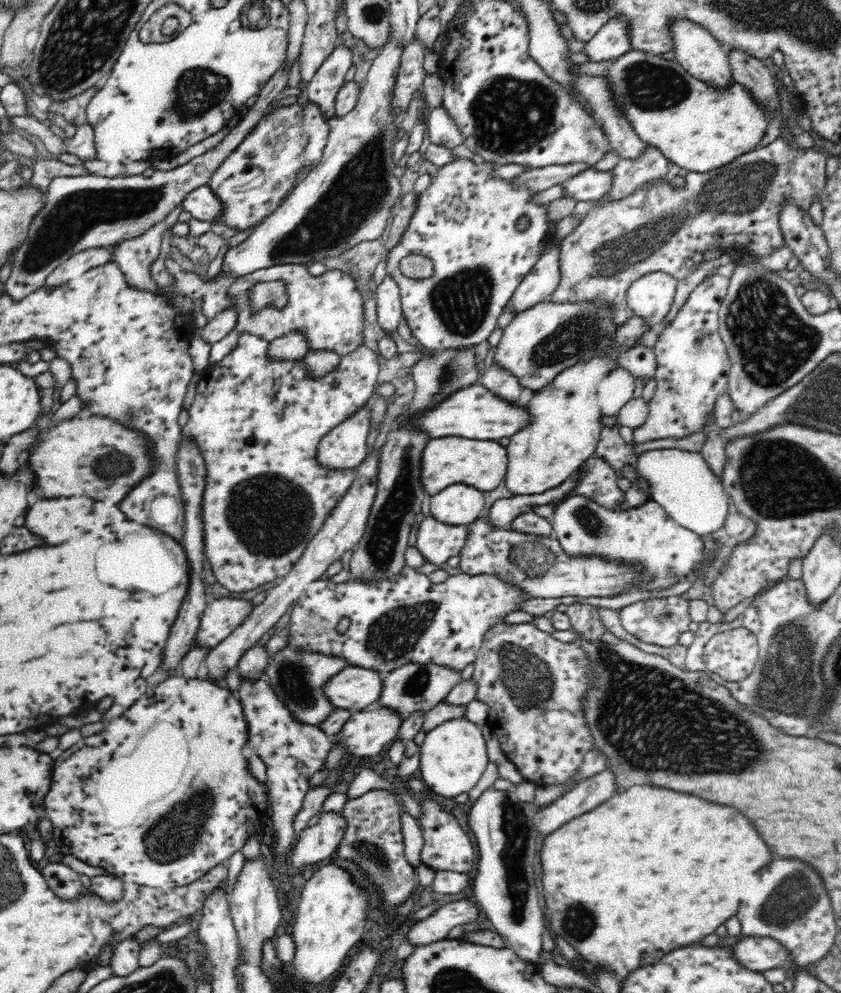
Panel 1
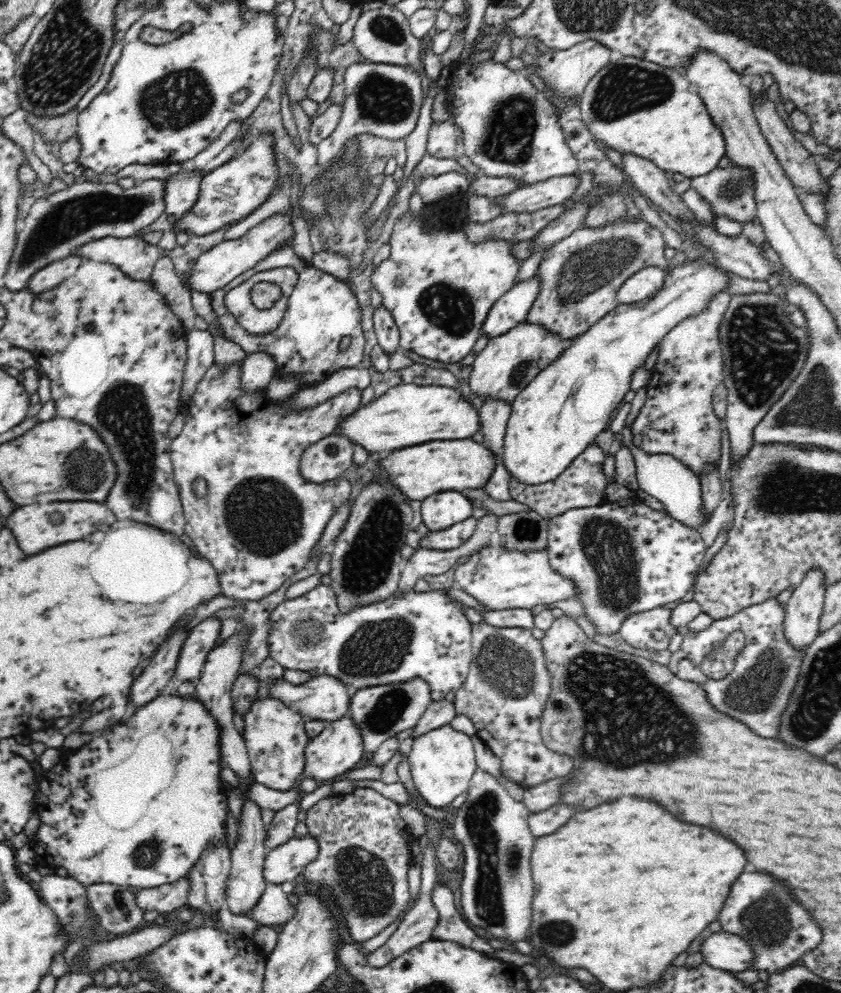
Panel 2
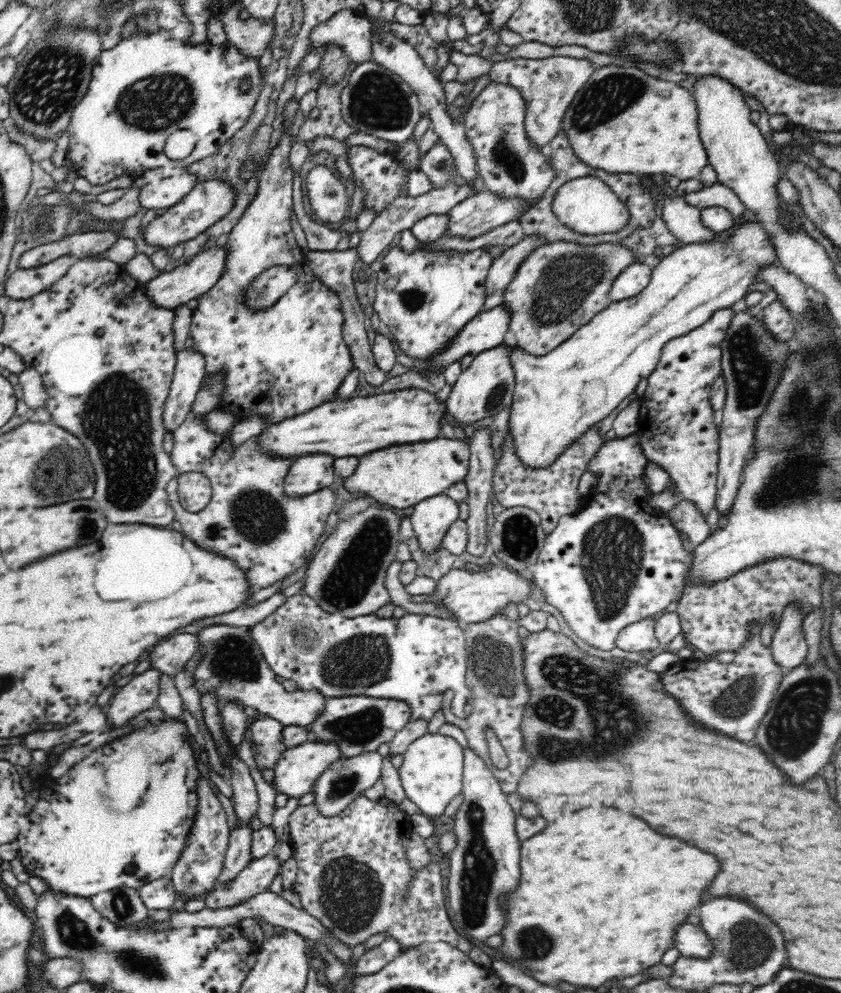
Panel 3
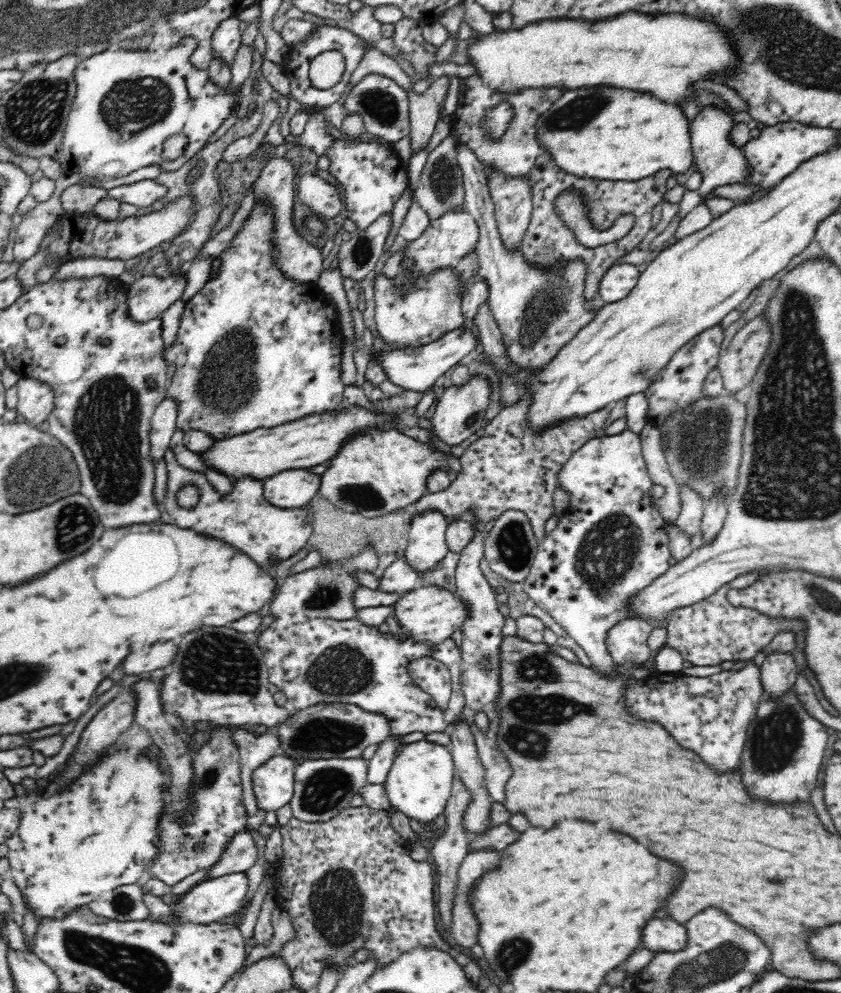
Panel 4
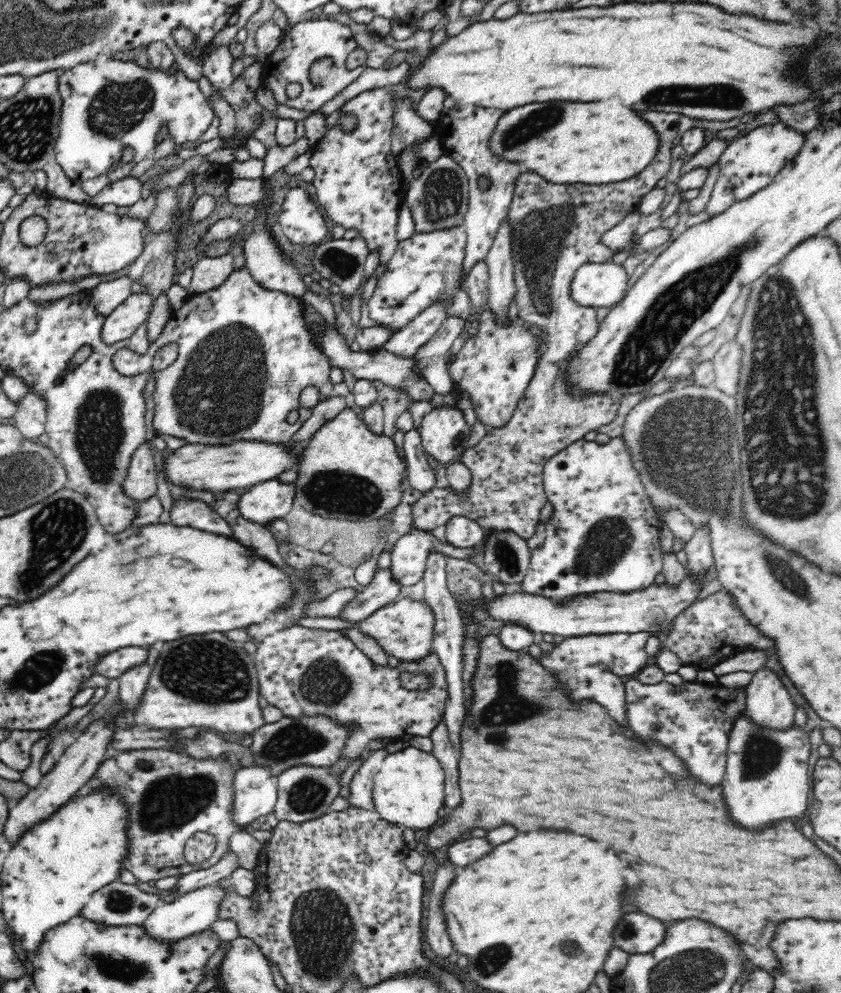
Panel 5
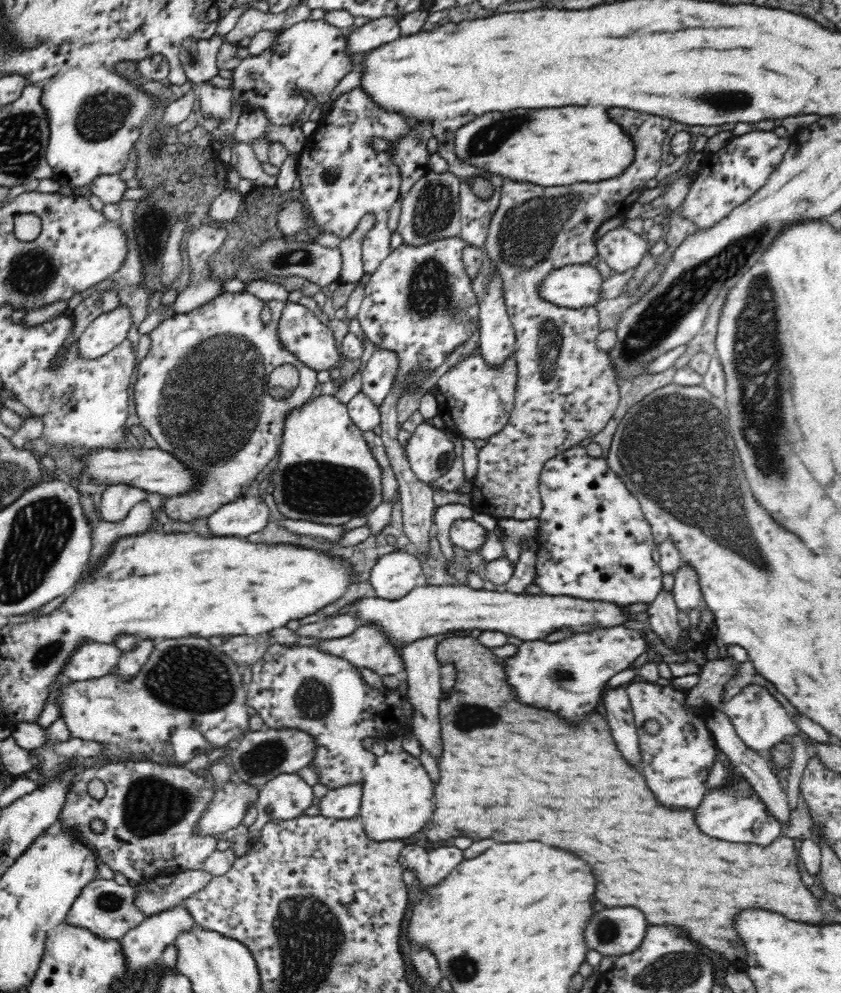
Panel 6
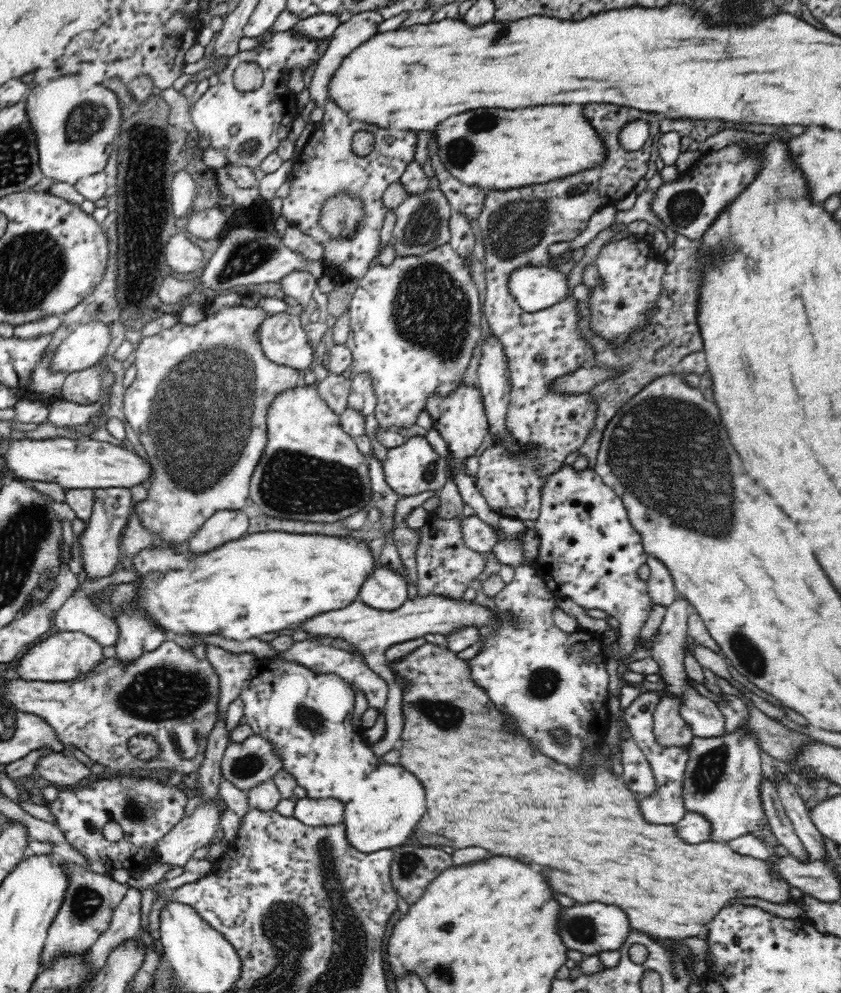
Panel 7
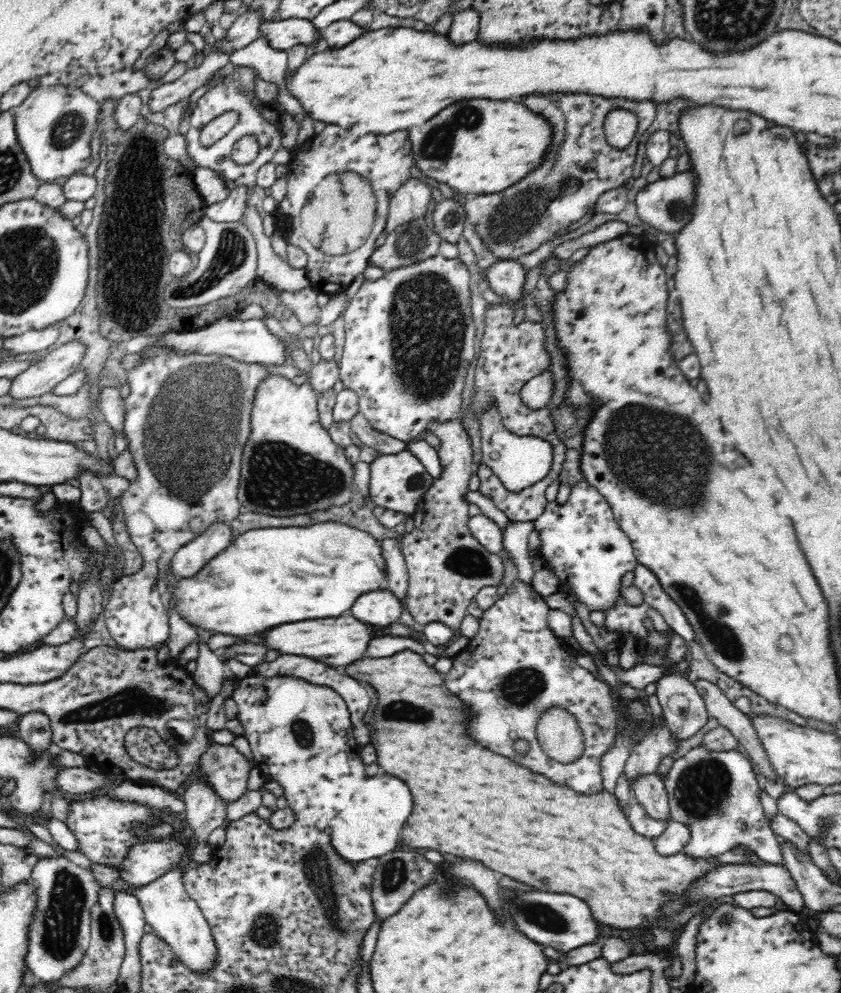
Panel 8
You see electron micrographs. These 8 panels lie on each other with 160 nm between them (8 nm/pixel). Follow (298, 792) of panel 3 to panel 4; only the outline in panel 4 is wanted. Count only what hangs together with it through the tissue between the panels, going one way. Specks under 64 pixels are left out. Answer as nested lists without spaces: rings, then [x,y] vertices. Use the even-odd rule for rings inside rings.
[[[274,755],[254,770],[252,791],[254,791],[257,811],[276,811],[290,802],[296,766],[297,762],[292,759]]]

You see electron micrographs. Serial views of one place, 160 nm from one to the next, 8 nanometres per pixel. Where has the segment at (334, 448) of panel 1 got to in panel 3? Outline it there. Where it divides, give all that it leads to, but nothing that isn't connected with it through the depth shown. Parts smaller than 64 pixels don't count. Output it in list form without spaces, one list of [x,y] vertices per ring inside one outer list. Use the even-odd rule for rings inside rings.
[[[326,454],[297,458],[284,478],[284,495],[296,498],[323,493],[334,483],[334,460]]]

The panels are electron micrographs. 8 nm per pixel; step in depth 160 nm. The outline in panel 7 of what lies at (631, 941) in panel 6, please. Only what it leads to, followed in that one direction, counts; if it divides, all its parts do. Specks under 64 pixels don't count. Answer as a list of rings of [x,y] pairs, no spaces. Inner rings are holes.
[[[576,902],[570,908],[560,910],[560,939],[567,950],[579,951],[584,956],[598,955],[601,951],[619,950],[631,932],[626,913],[616,906],[601,902]]]

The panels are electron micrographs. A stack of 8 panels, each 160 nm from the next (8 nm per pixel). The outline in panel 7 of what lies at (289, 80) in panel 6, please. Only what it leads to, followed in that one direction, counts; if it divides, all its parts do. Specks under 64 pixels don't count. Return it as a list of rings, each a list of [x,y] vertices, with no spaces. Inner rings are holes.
[[[277,32],[270,38],[266,46],[258,46],[249,51],[242,51],[228,58],[227,66],[218,75],[218,83],[209,87],[208,91],[192,106],[191,119],[194,129],[200,140],[207,143],[203,148],[224,151],[224,167],[250,167],[254,169],[270,156],[280,143],[286,139],[290,132],[291,124],[298,115],[296,107],[296,94],[288,87],[288,74],[292,68],[306,70],[310,62],[316,62],[328,48],[329,42],[324,40],[317,44],[308,38],[295,38],[292,32]],[[244,62],[256,62],[263,71],[263,83],[253,92],[239,92],[232,82],[232,76],[238,66],[244,66]],[[237,124],[239,131],[231,134],[230,126]],[[244,140],[259,140],[258,150],[251,155],[240,155],[238,146]]]

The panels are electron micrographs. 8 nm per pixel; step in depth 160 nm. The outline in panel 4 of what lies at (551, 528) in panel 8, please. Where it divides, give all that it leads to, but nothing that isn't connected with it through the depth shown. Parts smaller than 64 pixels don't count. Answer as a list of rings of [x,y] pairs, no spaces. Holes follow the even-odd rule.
[[[622,430],[620,434],[612,436],[606,436],[601,434],[599,438],[592,438],[583,446],[576,450],[570,456],[570,459],[561,467],[558,474],[559,488],[562,489],[570,497],[570,505],[567,507],[566,512],[560,516],[558,524],[556,524],[553,531],[547,534],[541,542],[539,542],[534,560],[532,560],[530,566],[530,573],[527,579],[522,583],[524,590],[524,597],[529,597],[546,613],[553,616],[562,625],[566,632],[583,648],[584,652],[590,659],[590,667],[596,671],[602,677],[610,677],[616,674],[616,664],[612,661],[608,649],[606,649],[606,634],[608,630],[615,624],[618,624],[621,620],[626,619],[626,600],[632,598],[634,594],[638,594],[640,590],[652,585],[652,582],[665,574],[672,562],[670,557],[670,549],[668,548],[668,533],[666,533],[667,526],[669,525],[664,518],[658,513],[658,510],[653,506],[654,500],[650,497],[650,489],[653,486],[651,481],[650,469],[645,464],[643,453],[641,450],[641,441],[639,435],[631,430]]]

